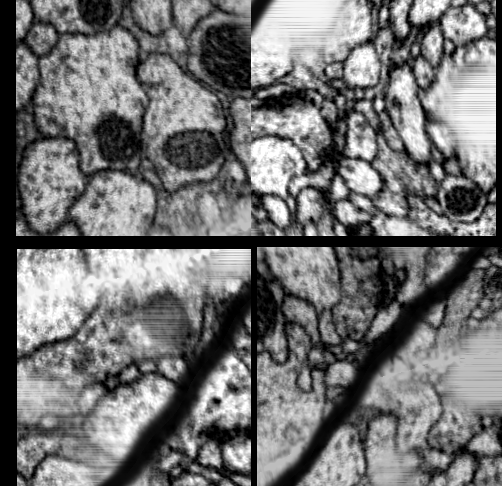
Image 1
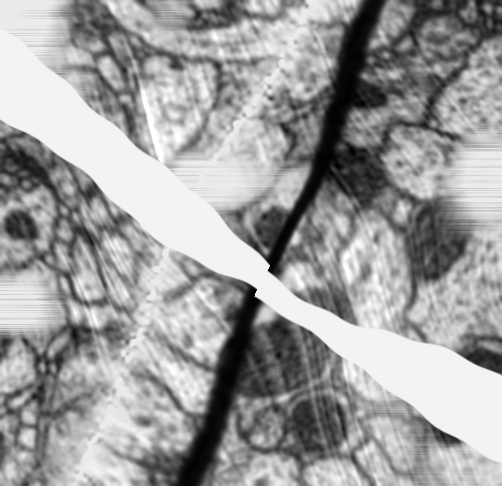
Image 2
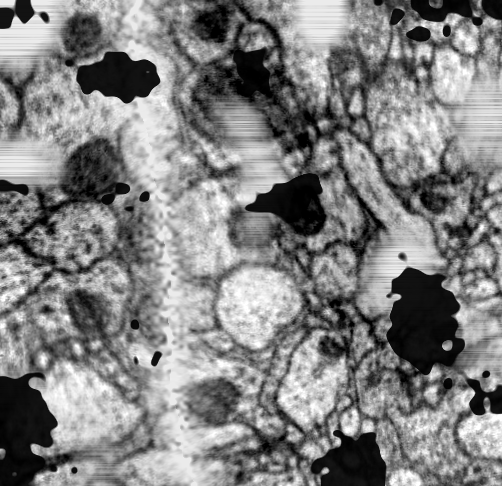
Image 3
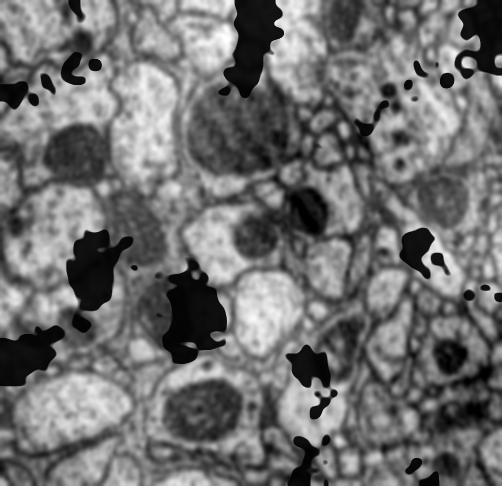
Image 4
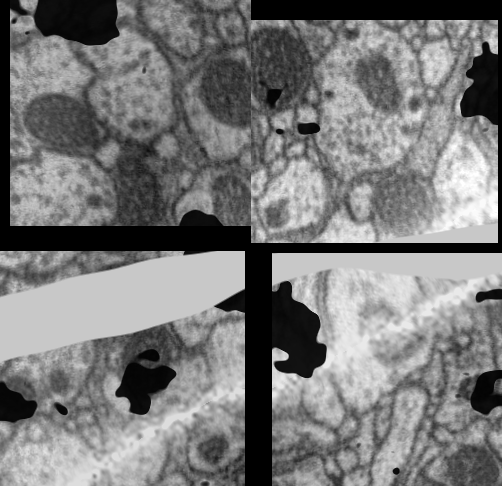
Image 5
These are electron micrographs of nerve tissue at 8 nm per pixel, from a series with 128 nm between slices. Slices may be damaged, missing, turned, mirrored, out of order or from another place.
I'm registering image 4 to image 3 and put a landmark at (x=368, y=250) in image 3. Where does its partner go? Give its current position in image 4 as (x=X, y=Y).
(x=371, y=249)

